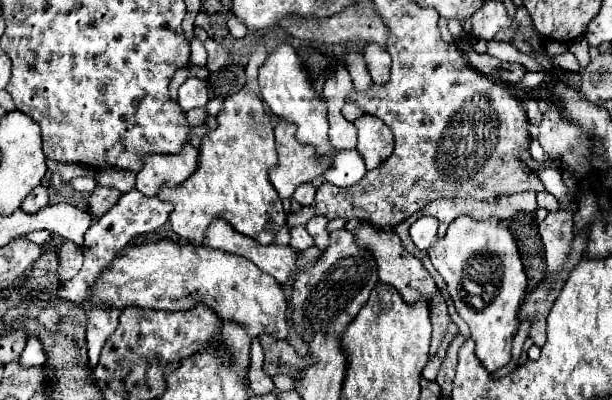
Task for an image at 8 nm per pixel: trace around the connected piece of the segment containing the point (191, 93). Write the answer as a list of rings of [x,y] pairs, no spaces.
[[[187,78],[183,82],[183,86],[179,88],[179,98],[177,102],[181,104],[181,108],[187,112],[191,108],[197,106],[205,106],[209,100],[209,92],[207,92],[207,84],[199,78]]]

